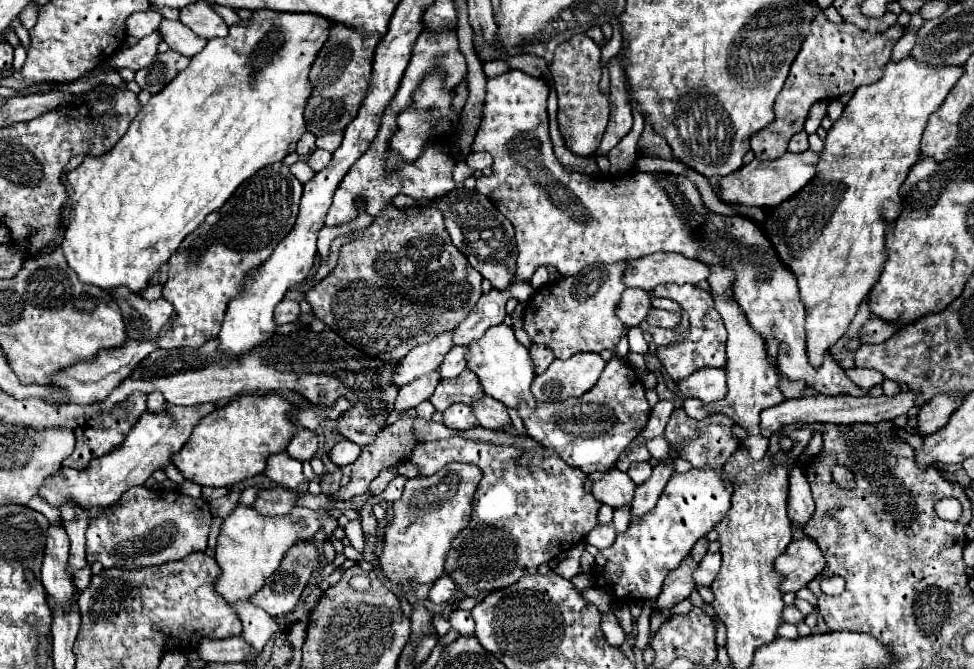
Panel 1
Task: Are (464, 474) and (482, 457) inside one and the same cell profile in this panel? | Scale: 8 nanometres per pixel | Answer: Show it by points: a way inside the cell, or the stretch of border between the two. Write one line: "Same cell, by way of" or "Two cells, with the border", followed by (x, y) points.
Two cells, with the border (425, 476), (434, 475), (437, 471), (443, 469), (445, 465), (452, 462), (468, 463), (469, 465), (479, 467), (482, 477), (473, 497), (472, 513)

